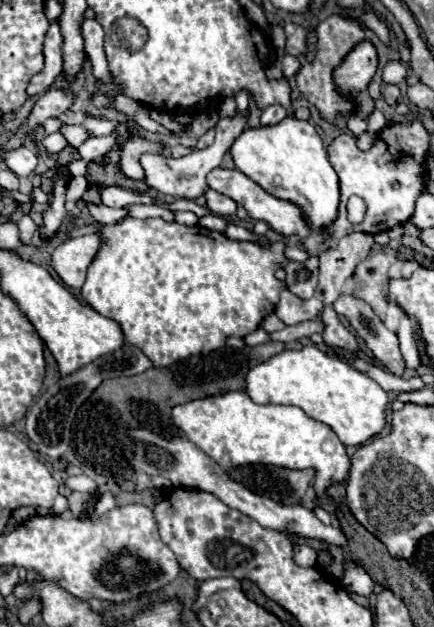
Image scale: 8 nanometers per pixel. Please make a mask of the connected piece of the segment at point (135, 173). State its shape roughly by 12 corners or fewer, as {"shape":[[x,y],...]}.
{"shape":[[130,133],[120,145],[120,173],[144,181],[140,157],[162,145]]}

